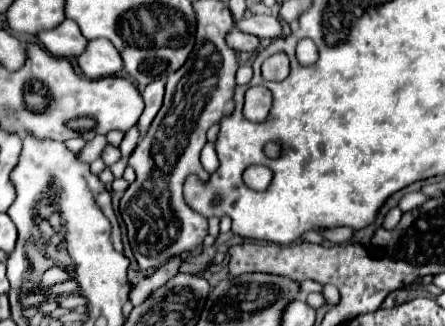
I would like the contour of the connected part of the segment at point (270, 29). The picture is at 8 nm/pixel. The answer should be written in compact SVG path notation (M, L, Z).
M246 16L242 20L234 20L234 26L240 32L246 32L258 38L276 38L282 34L282 24L274 16Z

